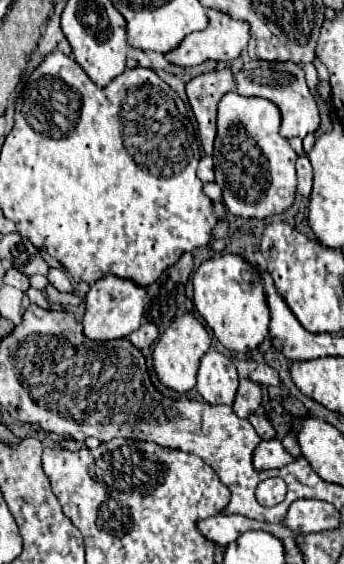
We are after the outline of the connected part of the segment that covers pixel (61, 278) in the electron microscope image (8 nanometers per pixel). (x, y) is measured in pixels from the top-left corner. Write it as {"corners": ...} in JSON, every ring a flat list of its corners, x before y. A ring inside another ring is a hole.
{"corners":[[51,268,51,270,49,270,47,280,49,280,49,282,51,282,59,292,73,292,73,284,71,284,69,276,67,276,63,270]]}

